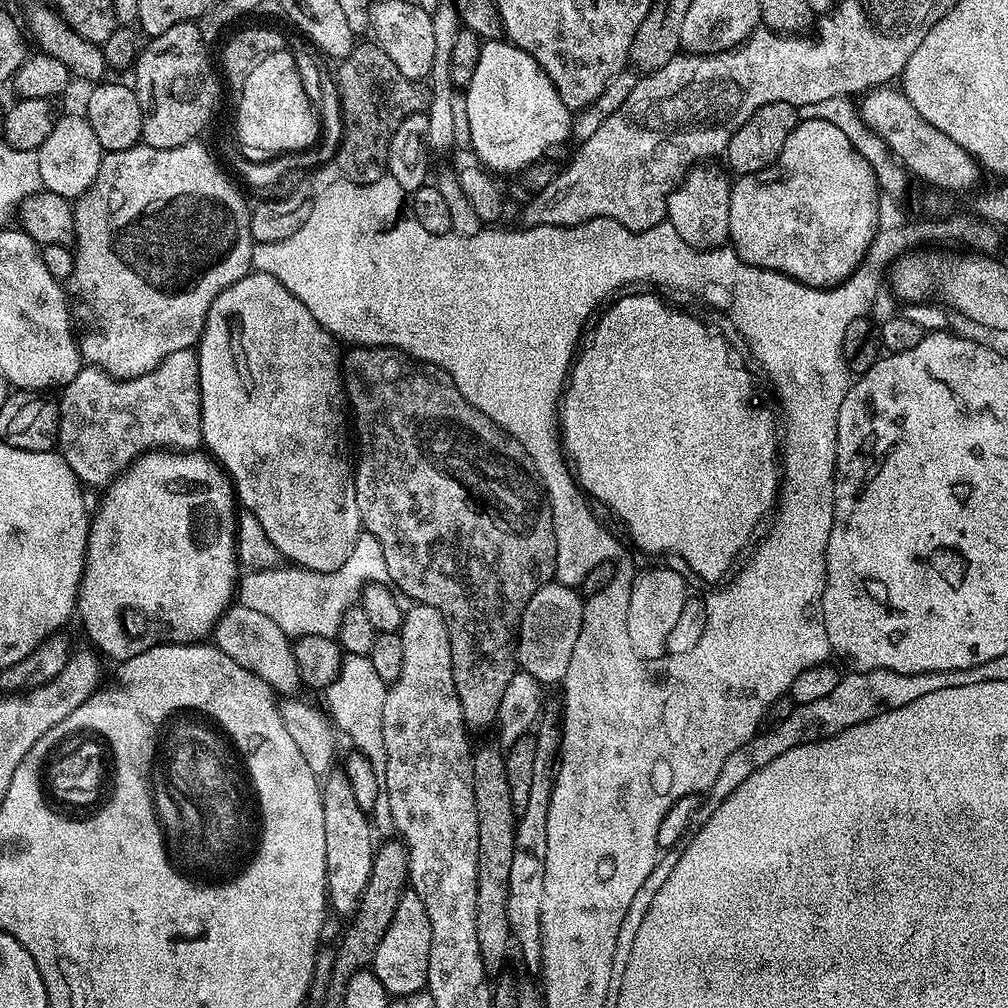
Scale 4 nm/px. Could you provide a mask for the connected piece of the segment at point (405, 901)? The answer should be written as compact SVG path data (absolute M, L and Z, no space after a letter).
M405 890L402 898L398 898L398 910L394 910L394 918L390 918L390 926L386 926L382 942L378 942L378 950L370 965L371 972L378 978L378 982L382 982L389 997L409 996L425 991L431 937L430 918L426 918L426 906L422 906L422 898L418 898L416 892Z

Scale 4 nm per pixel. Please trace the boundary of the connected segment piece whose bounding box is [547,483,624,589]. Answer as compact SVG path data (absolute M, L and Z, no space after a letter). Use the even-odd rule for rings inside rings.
M579 483L573 488L551 488L548 501L552 507L552 521L556 535L556 575L555 583L565 584L567 588L579 589L586 574L607 560L615 561L624 548L607 532L609 530L597 519L584 518L584 503Z

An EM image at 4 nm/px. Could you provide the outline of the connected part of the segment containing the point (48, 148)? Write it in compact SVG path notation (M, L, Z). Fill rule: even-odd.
M83 115L63 116L57 119L54 130L50 130L50 138L42 142L36 152L41 185L47 191L61 196L63 200L72 202L83 196L91 186L94 178L98 178L98 166L102 149L94 130L90 130L90 122Z

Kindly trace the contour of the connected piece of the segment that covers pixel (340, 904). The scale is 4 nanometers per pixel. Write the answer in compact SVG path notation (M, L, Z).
M332 770L323 777L320 789L322 802L322 827L326 829L326 866L328 867L328 904L338 911L351 914L360 903L362 890L370 878L374 851L373 821L369 813L358 806L350 778L342 770Z

